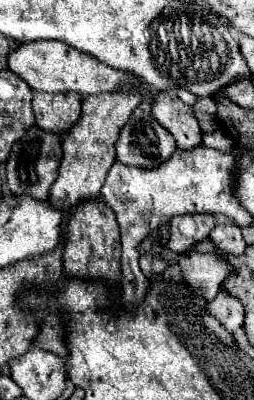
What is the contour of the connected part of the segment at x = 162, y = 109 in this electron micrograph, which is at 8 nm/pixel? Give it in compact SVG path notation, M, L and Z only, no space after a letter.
M157 91L153 95L151 113L153 117L175 137L177 149L189 149L201 143L201 129L195 113L185 105L175 91Z

